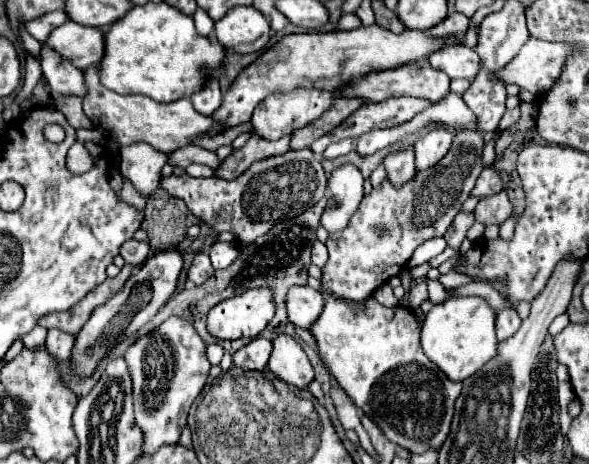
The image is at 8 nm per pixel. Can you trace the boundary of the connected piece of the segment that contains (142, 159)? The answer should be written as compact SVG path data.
M130 143L120 149L120 157L122 177L128 177L132 185L148 197L160 183L160 171L168 163L168 153L156 151L148 143Z

